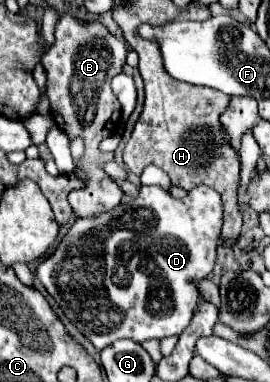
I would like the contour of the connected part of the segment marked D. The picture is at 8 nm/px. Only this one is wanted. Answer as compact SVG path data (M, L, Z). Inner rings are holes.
M158 185L142 187L138 197L126 199L118 207L104 211L98 217L78 217L56 249L36 265L34 275L40 279L48 295L58 303L64 315L98 351L126 337L136 343L164 339L180 335L190 325L200 301L198 283L214 269L220 229L222 199L216 189L198 185L188 191L186 197L176 199Z

